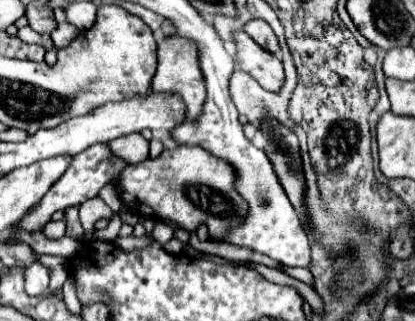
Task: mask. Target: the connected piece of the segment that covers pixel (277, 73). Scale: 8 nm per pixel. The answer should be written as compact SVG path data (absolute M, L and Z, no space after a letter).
M244 31L234 33L234 41L238 47L238 61L246 73L256 77L256 81L268 89L278 93L284 85L284 67L282 61L258 47Z

